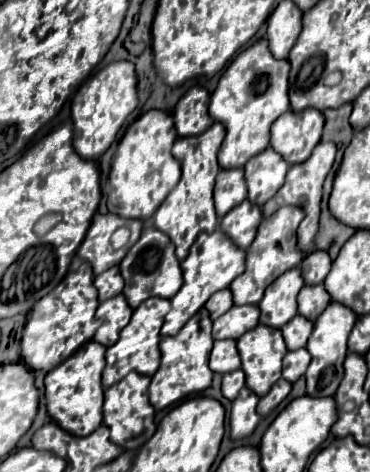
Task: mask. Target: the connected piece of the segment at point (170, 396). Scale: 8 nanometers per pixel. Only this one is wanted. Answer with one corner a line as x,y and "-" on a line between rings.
202,308
194,318
188,320
188,324
176,334
176,336
166,336
160,340
160,350
162,350
162,362
158,372
152,376
148,396
150,404
158,410
194,394
202,392
210,386
212,382
212,370
208,368
208,356
212,350
212,320
208,316
208,310

